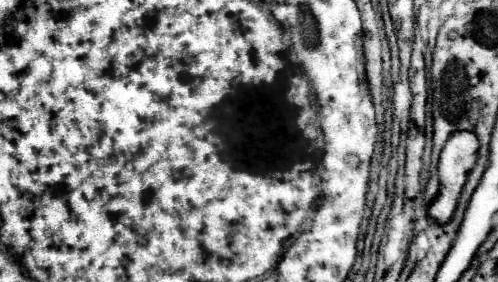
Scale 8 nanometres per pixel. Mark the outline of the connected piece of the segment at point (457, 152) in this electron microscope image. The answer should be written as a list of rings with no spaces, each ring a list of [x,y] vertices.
[[[456,132],[456,136],[448,138],[438,162],[440,190],[428,210],[432,220],[446,224],[454,216],[466,176],[476,164],[478,146],[480,144],[472,132]]]

